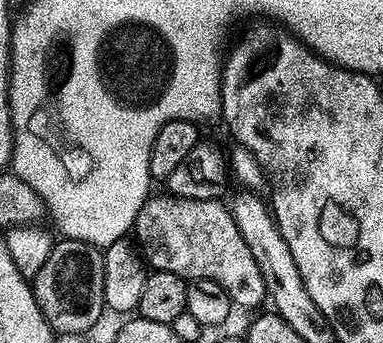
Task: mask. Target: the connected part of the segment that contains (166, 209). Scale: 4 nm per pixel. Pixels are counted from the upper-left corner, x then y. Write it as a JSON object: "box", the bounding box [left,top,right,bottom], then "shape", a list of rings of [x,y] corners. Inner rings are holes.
{"box":[132,195,267,309],"shape":[[[151,195],[146,198],[144,207],[134,220],[132,230],[133,240],[140,250],[145,263],[151,270],[168,271],[190,281],[215,281],[228,291],[231,302],[235,306],[243,305],[250,309],[261,301],[267,300],[264,275],[260,275],[260,267],[256,267],[256,259],[252,259],[252,251],[248,251],[248,243],[240,235],[240,227],[236,227],[234,216],[221,200],[205,201],[204,199],[184,199],[173,195],[157,197]]]}

